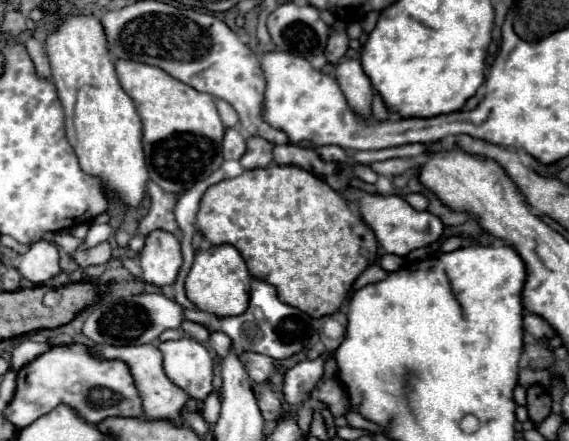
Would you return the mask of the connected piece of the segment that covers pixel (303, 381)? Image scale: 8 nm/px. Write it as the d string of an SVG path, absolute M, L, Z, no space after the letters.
M330 352L320 354L316 360L302 360L284 374L284 396L290 404L302 404L316 384L322 380L324 362Z

